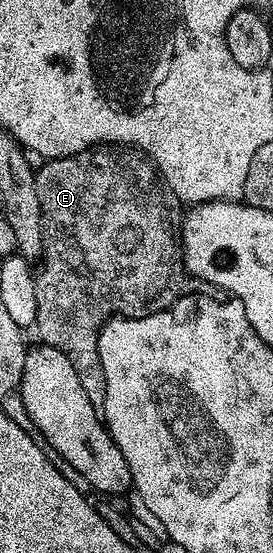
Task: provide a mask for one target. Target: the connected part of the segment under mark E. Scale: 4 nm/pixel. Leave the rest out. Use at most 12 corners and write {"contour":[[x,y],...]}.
{"contour":[[150,157],[35,169],[38,340],[102,410],[99,331],[192,292]]}

